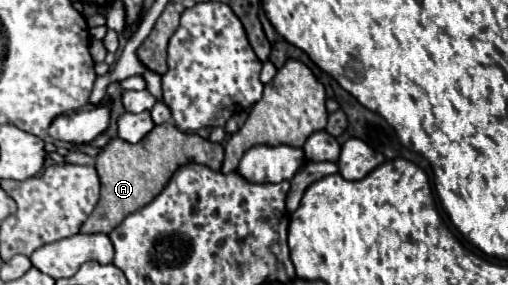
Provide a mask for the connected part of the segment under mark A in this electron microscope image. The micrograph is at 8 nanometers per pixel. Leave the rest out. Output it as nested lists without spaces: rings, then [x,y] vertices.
[[[173,123],[155,125],[153,131],[135,145],[125,143],[119,137],[111,139],[95,157],[95,169],[101,179],[101,199],[81,225],[81,233],[111,233],[129,213],[151,203],[169,183],[173,173],[187,163],[201,163],[219,171],[223,163],[223,145],[193,133],[183,133]]]

